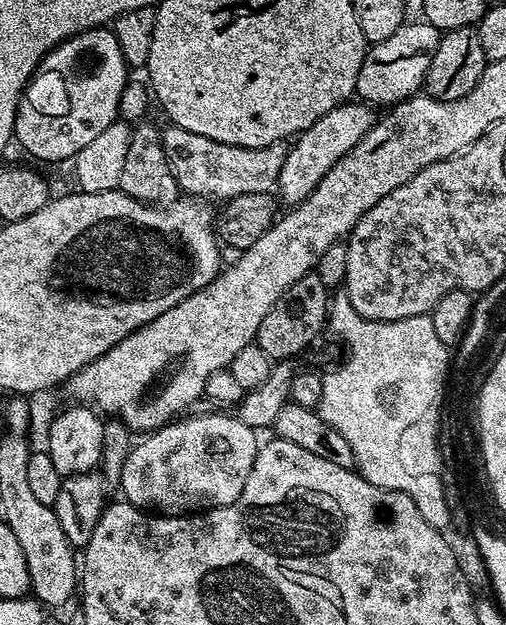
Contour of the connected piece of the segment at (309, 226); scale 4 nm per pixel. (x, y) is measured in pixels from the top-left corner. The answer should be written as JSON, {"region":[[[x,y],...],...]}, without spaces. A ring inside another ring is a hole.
{"region":[[[428,96],[404,98],[396,106],[388,107],[387,112],[376,119],[372,128],[319,180],[319,184],[302,202],[280,215],[251,248],[240,251],[238,262],[224,267],[213,281],[208,282],[202,290],[196,290],[179,304],[175,304],[167,312],[163,312],[146,326],[141,326],[134,334],[126,334],[119,344],[115,344],[107,352],[103,352],[95,361],[75,372],[67,381],[67,388],[74,403],[92,406],[94,410],[105,416],[119,418],[129,425],[134,432],[152,432],[171,423],[198,397],[205,393],[207,376],[211,372],[219,372],[228,368],[231,360],[243,348],[254,345],[259,324],[263,324],[263,316],[271,312],[271,304],[295,284],[303,275],[316,267],[317,261],[327,253],[331,244],[345,240],[359,223],[360,218],[383,196],[395,192],[399,184],[407,184],[411,176],[415,176],[423,168],[435,164],[439,160],[454,158],[475,140],[479,140],[479,128],[469,126],[469,116],[465,116],[465,102],[459,100],[435,100]]]}

